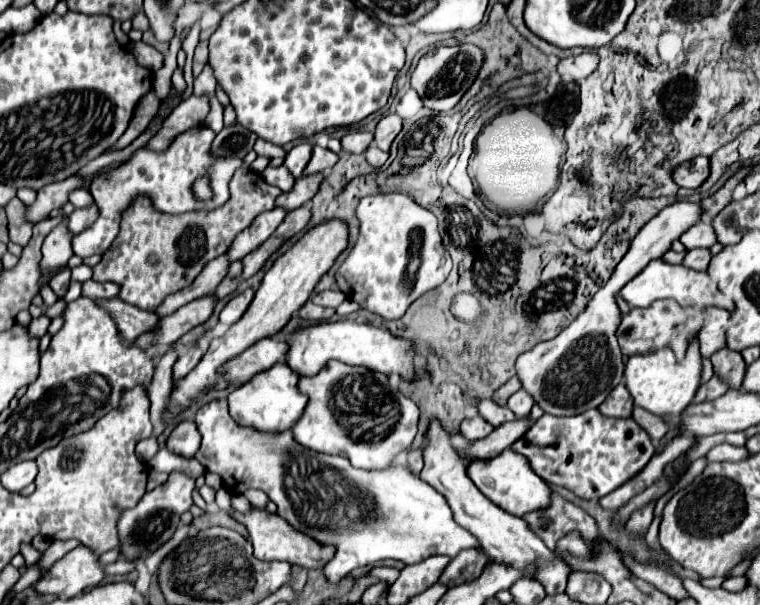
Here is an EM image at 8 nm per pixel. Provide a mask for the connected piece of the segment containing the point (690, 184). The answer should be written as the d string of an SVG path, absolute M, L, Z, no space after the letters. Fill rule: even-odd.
M697 156L693 160L681 162L671 170L671 178L681 188L699 188L707 178L707 156Z

